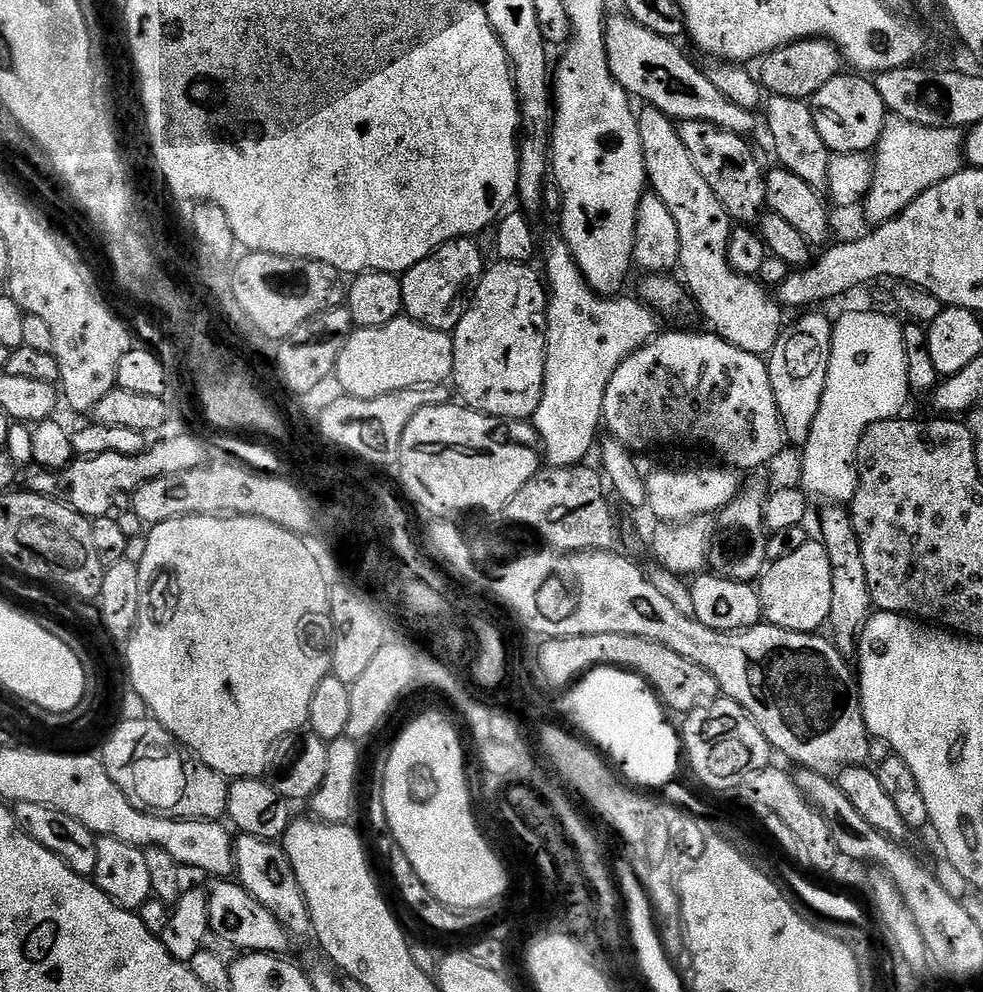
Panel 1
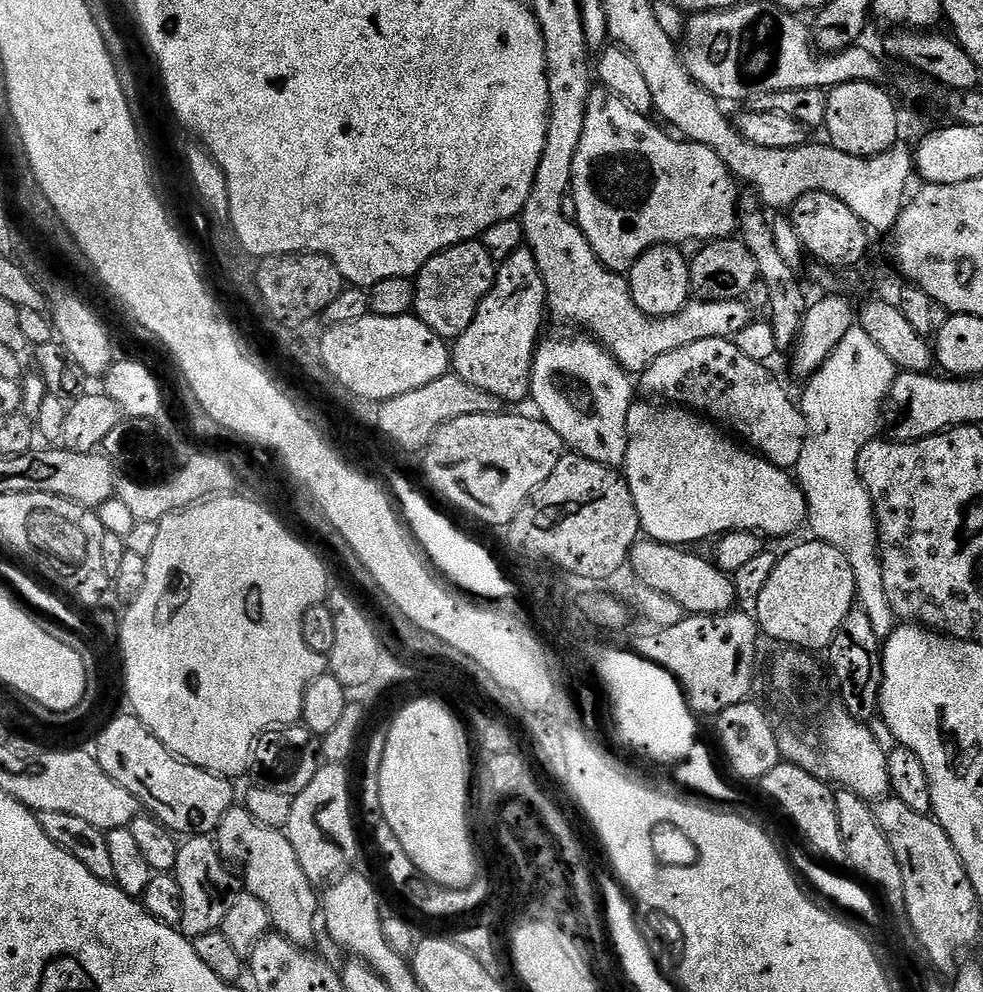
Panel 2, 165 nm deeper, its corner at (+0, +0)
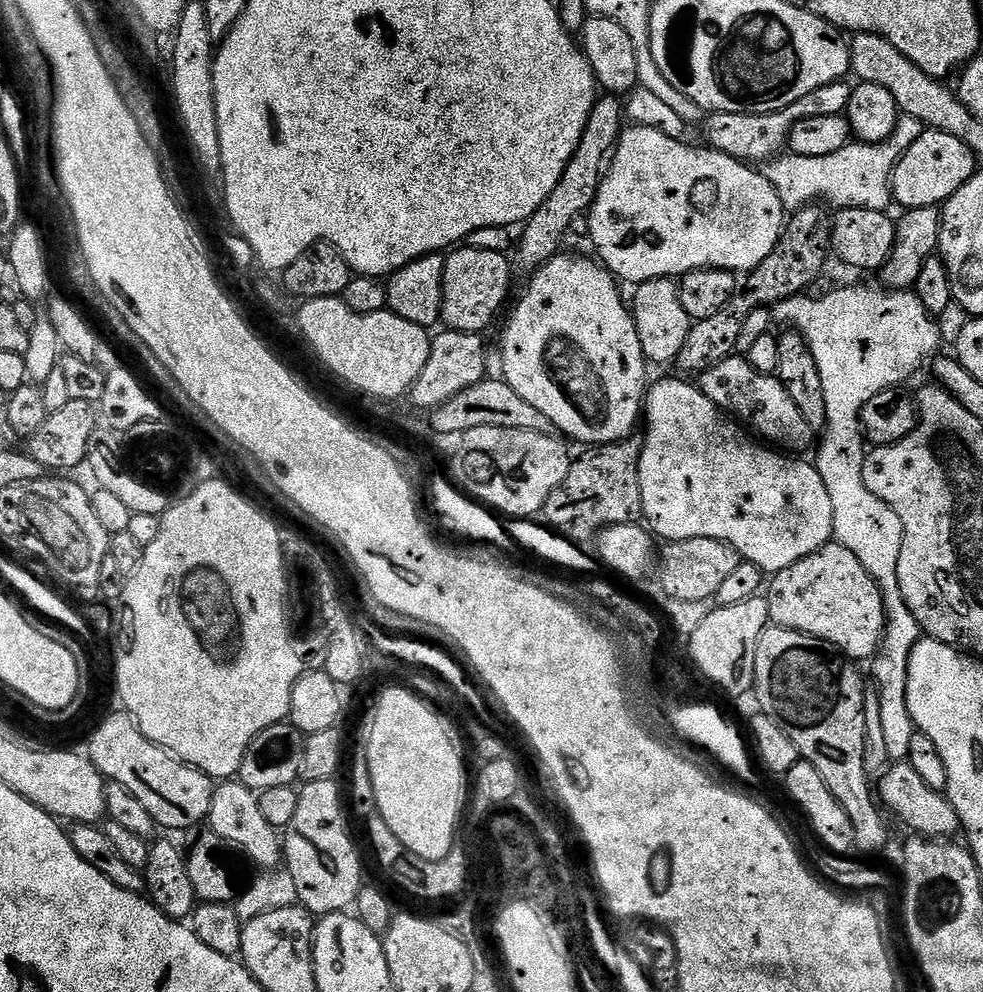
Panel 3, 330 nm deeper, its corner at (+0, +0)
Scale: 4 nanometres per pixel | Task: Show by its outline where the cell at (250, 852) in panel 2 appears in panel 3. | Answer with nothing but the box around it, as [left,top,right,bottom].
[207,782,284,870]

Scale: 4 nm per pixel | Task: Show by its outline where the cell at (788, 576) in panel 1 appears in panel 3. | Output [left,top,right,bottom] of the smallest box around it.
[766,542,886,661]

